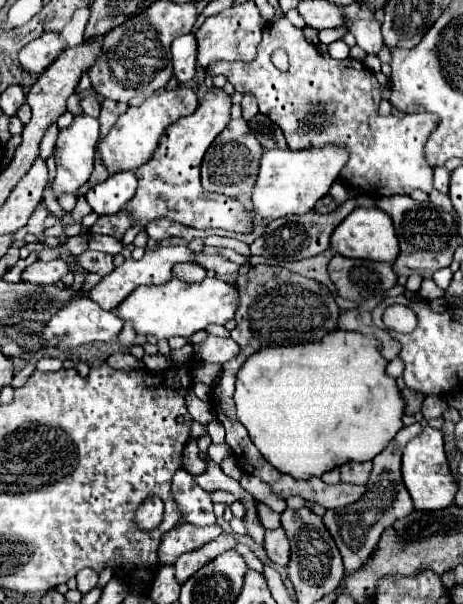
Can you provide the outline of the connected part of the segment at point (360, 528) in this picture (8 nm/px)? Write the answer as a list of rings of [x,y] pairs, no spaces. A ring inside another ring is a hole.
[[[418,422],[412,424],[412,426],[402,428],[396,434],[396,438],[372,460],[374,470],[372,470],[372,476],[370,476],[370,482],[368,482],[368,492],[364,494],[362,500],[358,500],[350,506],[344,506],[344,508],[334,508],[334,510],[324,512],[322,522],[328,528],[328,532],[332,534],[338,550],[342,554],[344,572],[346,572],[344,576],[350,576],[352,572],[356,572],[368,560],[368,556],[372,554],[372,550],[376,548],[376,544],[380,540],[380,534],[390,524],[394,524],[394,520],[404,518],[414,510],[412,498],[410,498],[410,494],[408,494],[408,490],[402,482],[400,456],[402,456],[402,450],[404,450],[406,442],[416,438],[420,432],[422,432],[422,426]]]

